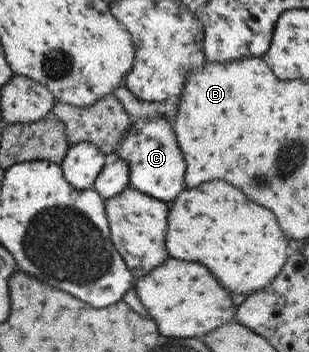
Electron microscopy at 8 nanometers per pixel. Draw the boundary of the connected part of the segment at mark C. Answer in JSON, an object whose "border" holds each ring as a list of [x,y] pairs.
{"border":[[[164,115],[145,121],[130,121],[114,156],[128,165],[128,186],[150,198],[166,202],[184,190],[184,160],[172,133],[171,122]]]}

